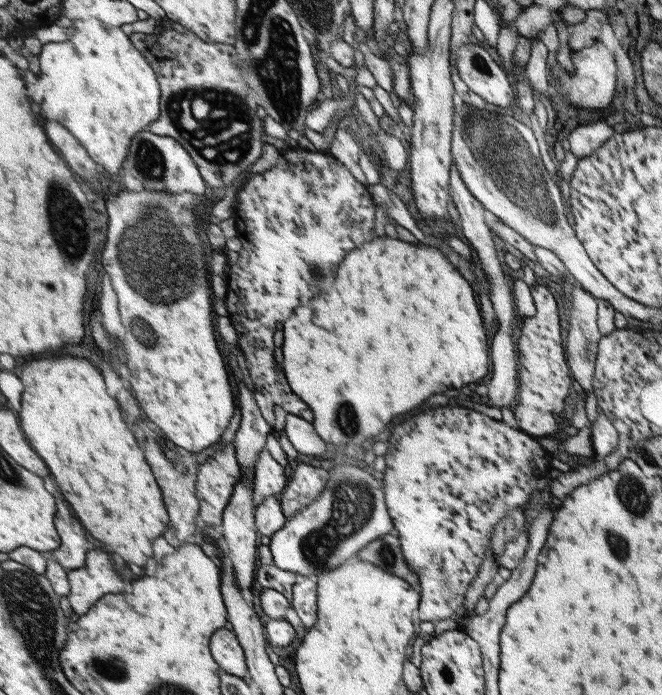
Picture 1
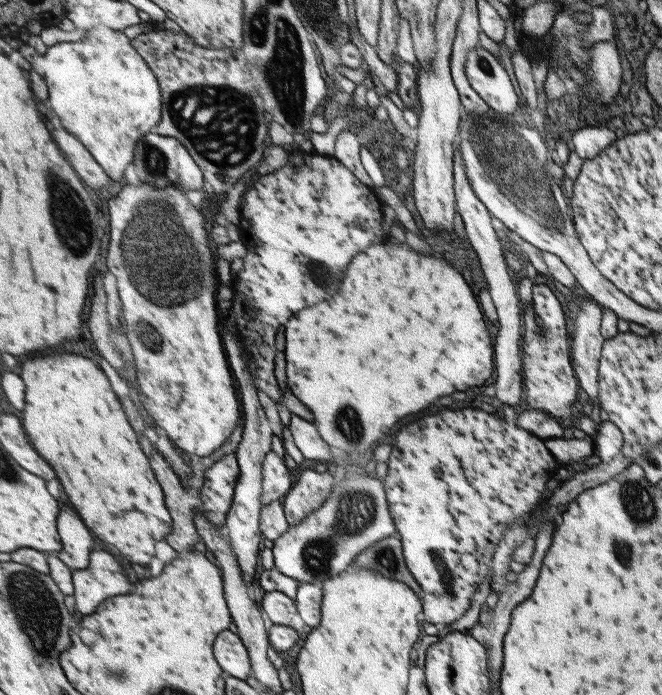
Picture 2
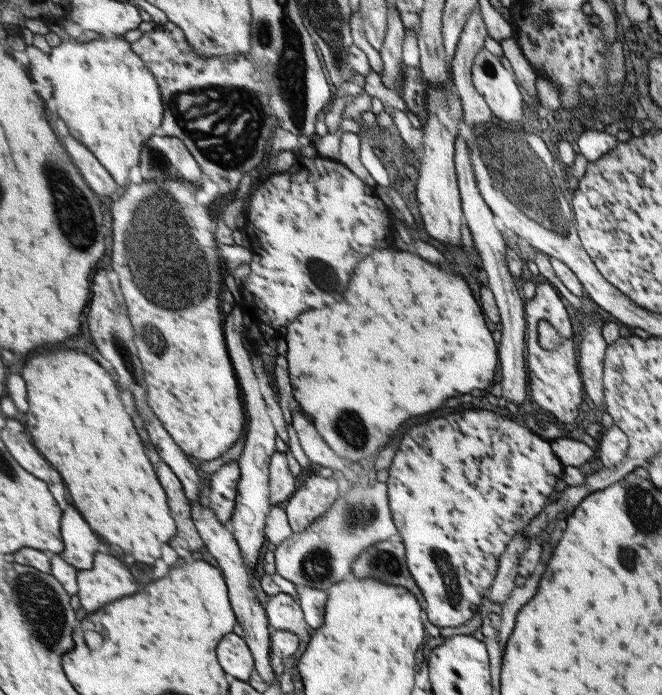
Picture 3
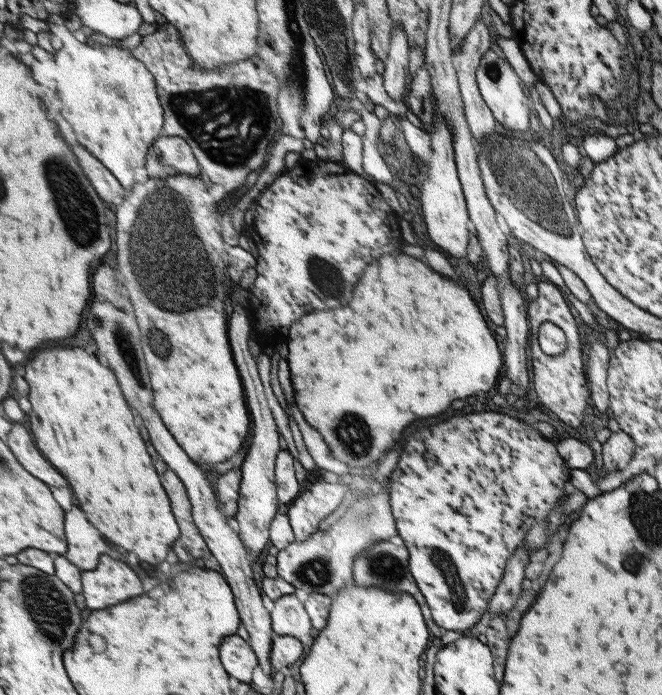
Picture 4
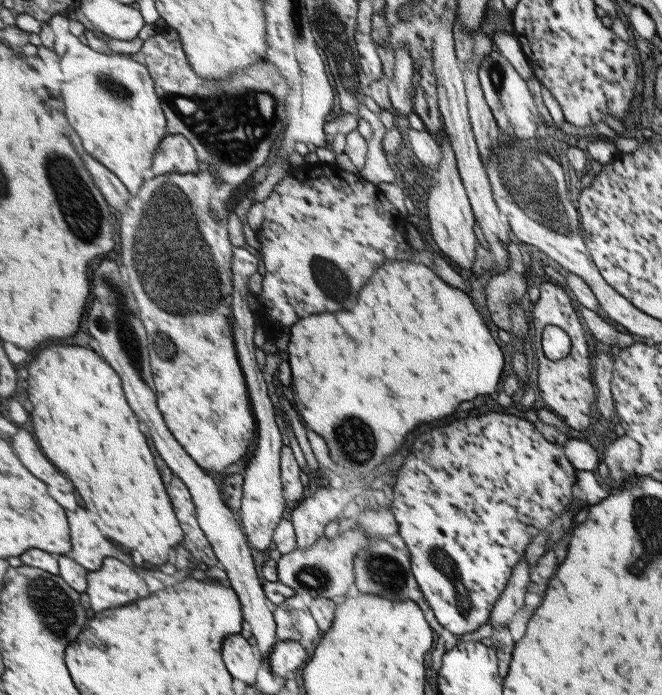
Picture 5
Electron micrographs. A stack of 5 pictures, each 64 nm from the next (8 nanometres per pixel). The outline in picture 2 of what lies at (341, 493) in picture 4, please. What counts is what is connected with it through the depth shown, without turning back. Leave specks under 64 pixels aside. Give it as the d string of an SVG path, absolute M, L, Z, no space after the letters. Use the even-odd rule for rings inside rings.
M304 468L298 480L292 483L292 489L284 496L283 511L289 526L302 523L304 517L326 502L334 483L330 473L320 474L316 470Z

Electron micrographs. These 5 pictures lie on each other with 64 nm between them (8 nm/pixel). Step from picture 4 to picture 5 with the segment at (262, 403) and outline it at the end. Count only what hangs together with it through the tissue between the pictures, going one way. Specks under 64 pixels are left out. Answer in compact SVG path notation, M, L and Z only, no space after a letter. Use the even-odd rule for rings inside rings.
M235 247L232 254L232 274L234 280L234 344L238 344L238 360L242 360L242 372L246 372L246 384L250 384L250 400L254 400L254 416L258 416L258 445L252 450L250 460L244 470L243 495L239 510L242 516L242 528L249 537L250 546L256 550L266 550L272 544L274 529L283 517L286 506L284 484L280 478L280 455L282 455L282 435L274 418L274 408L268 398L268 390L258 368L254 356L254 330L256 330L256 315L248 306L248 276L256 272L258 259L244 247Z

